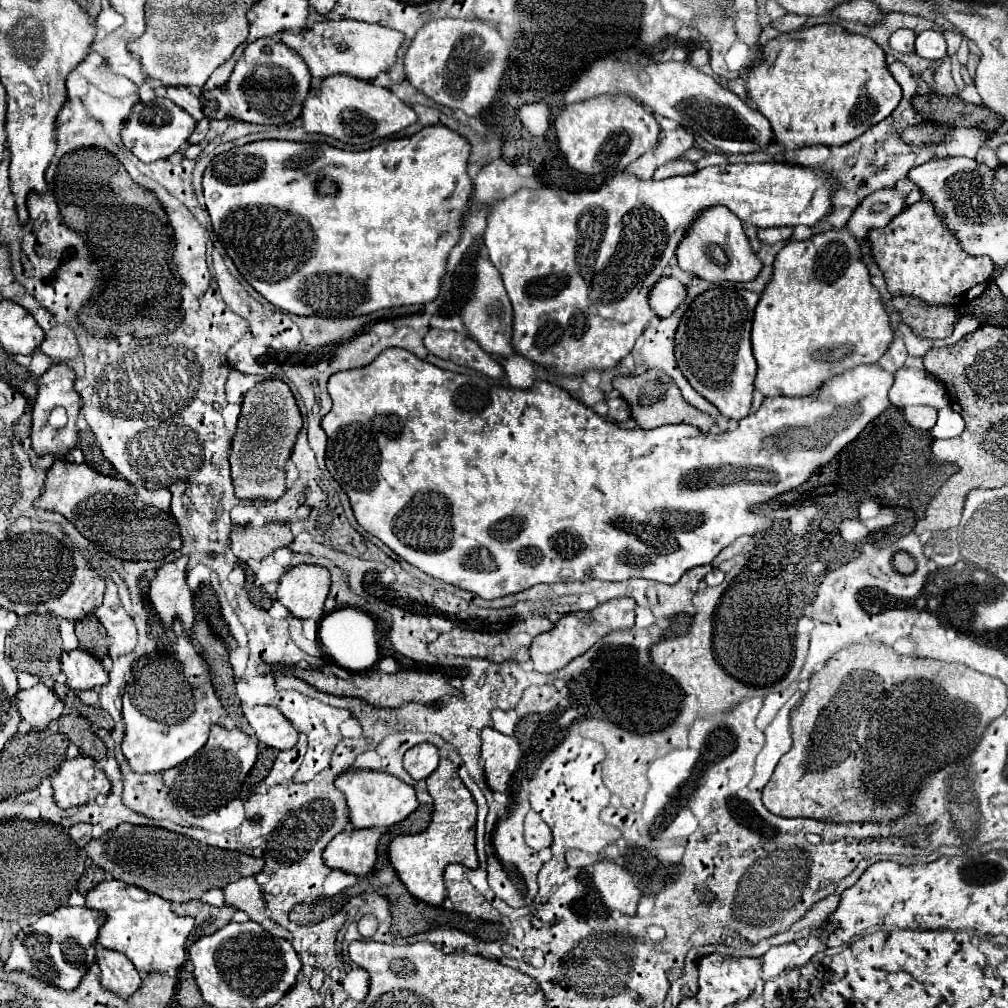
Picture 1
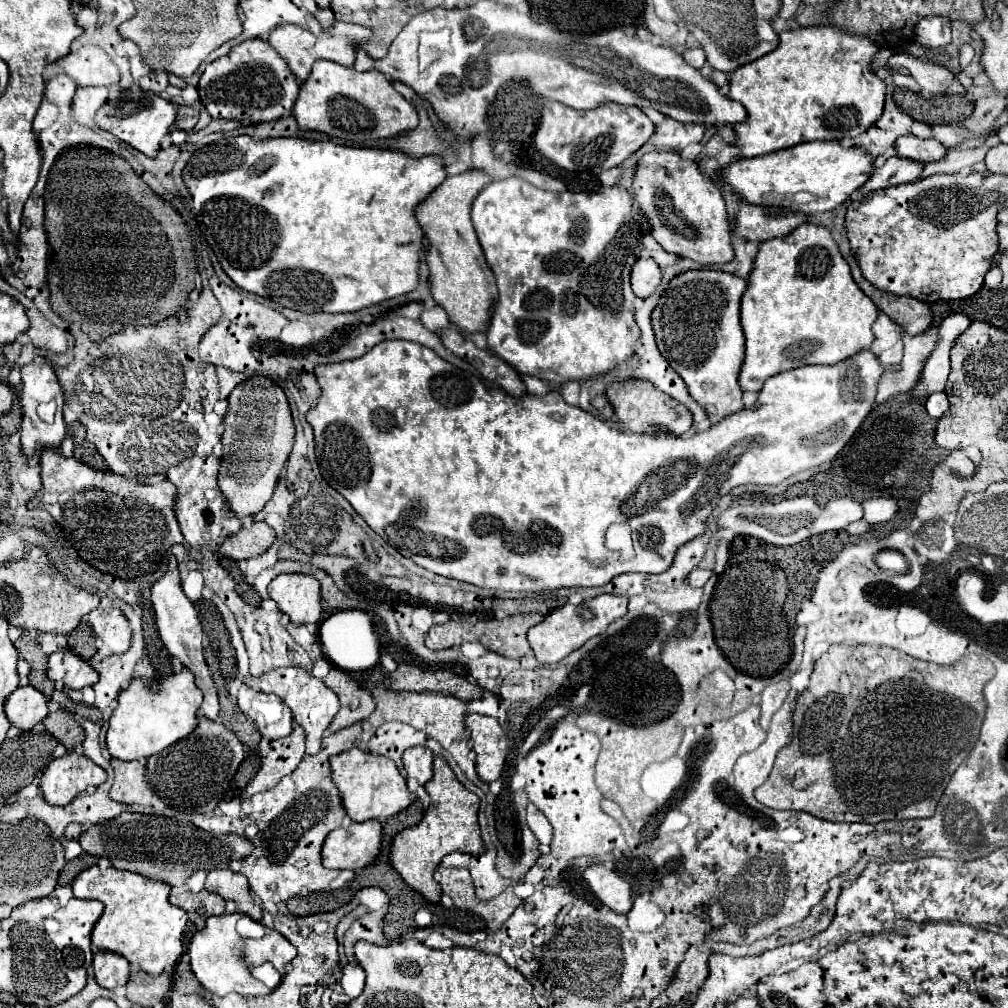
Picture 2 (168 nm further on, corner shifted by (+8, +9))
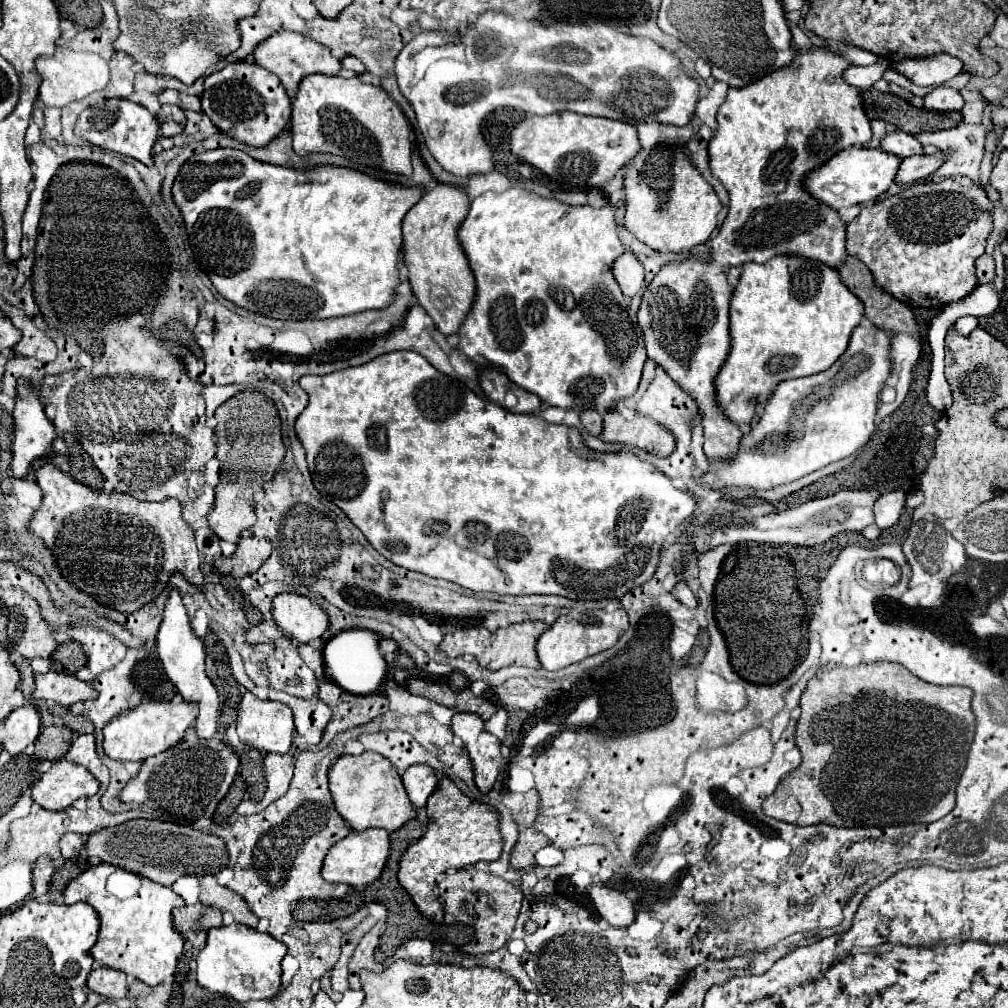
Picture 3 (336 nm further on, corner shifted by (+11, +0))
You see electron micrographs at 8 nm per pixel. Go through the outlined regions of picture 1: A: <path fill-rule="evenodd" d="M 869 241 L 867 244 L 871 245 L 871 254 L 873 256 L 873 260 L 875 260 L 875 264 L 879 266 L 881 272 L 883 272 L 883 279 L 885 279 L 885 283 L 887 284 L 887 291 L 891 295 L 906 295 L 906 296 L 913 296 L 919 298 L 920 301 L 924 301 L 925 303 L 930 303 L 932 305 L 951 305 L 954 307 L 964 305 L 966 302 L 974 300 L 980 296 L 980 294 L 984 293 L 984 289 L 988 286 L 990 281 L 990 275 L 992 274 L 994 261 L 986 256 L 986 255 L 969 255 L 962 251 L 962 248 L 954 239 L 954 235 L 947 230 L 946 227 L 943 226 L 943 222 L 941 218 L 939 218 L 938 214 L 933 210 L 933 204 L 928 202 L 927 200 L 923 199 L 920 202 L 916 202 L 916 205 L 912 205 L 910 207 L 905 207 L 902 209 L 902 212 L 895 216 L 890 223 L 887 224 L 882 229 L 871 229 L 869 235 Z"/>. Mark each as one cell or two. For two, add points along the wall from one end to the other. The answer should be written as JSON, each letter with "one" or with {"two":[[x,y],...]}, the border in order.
{"A":"one"}

